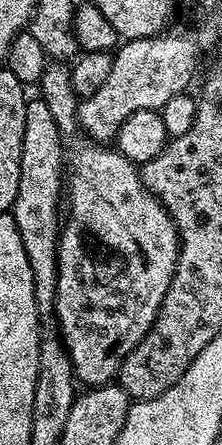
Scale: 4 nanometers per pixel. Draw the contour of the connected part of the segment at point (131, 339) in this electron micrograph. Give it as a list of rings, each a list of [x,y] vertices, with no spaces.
[[[49,64],[42,72],[38,83],[39,97],[44,99],[46,108],[50,108],[50,116],[54,116],[54,124],[60,133],[61,143],[66,151],[66,217],[63,219],[60,228],[60,238],[56,241],[56,267],[58,268],[58,280],[56,281],[56,325],[61,342],[68,350],[68,355],[72,361],[72,370],[76,373],[77,383],[88,388],[97,386],[107,386],[120,373],[120,366],[134,352],[134,348],[150,332],[158,312],[162,308],[162,300],[172,283],[172,277],[176,271],[176,261],[180,255],[180,232],[176,225],[172,223],[172,218],[164,209],[160,199],[148,193],[140,178],[137,163],[130,161],[126,156],[122,156],[120,151],[111,148],[109,145],[93,142],[91,138],[85,136],[80,128],[80,115],[78,113],[78,99],[74,88],[70,82],[70,69],[64,64]]]

